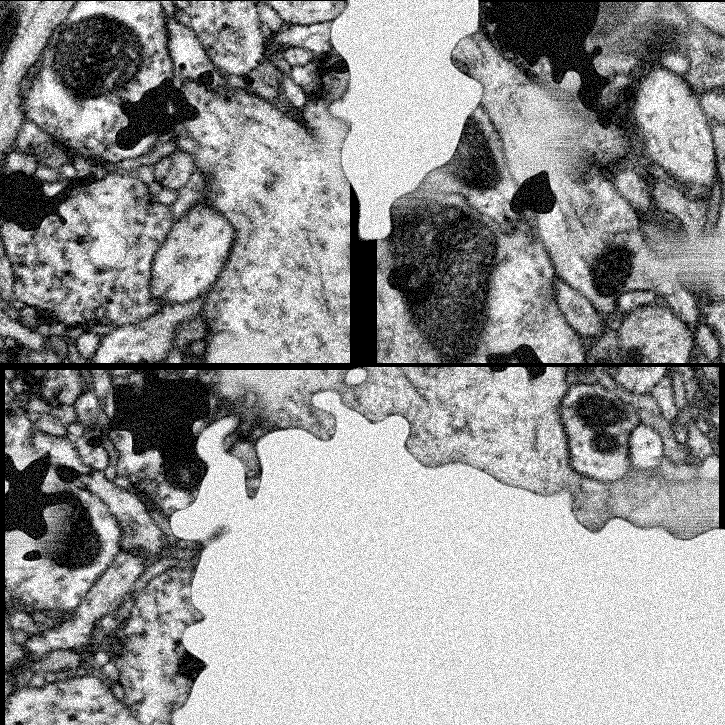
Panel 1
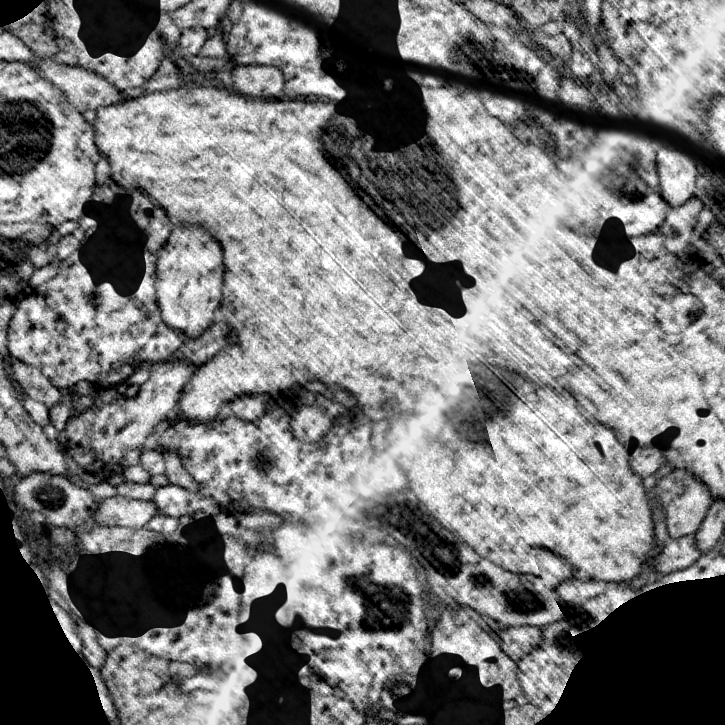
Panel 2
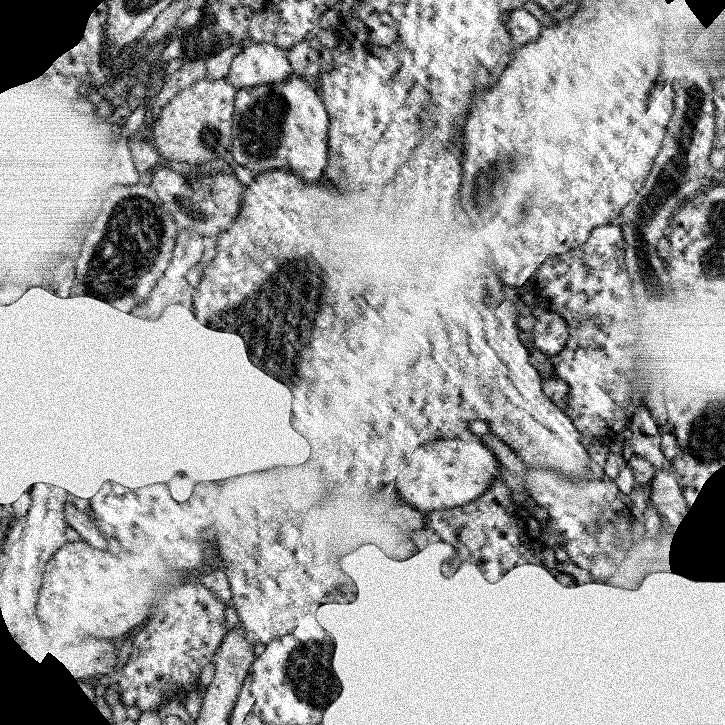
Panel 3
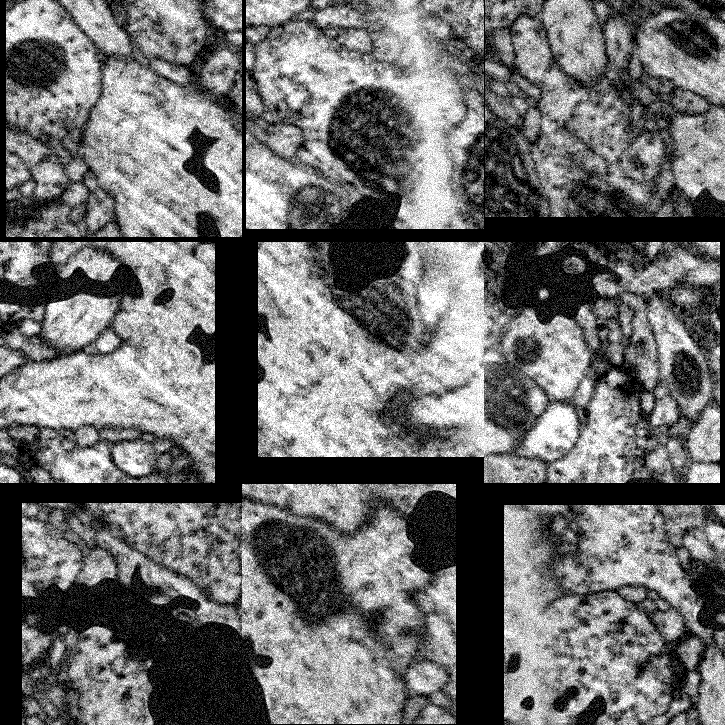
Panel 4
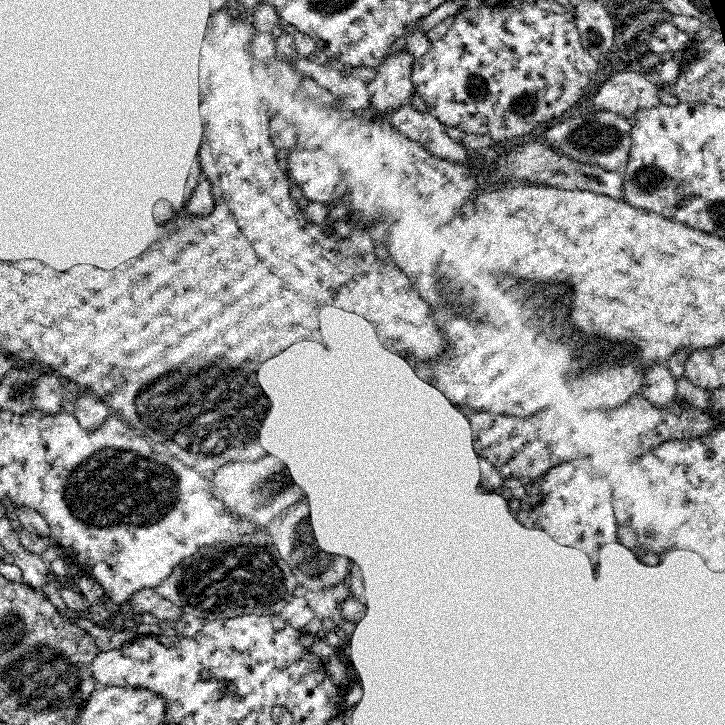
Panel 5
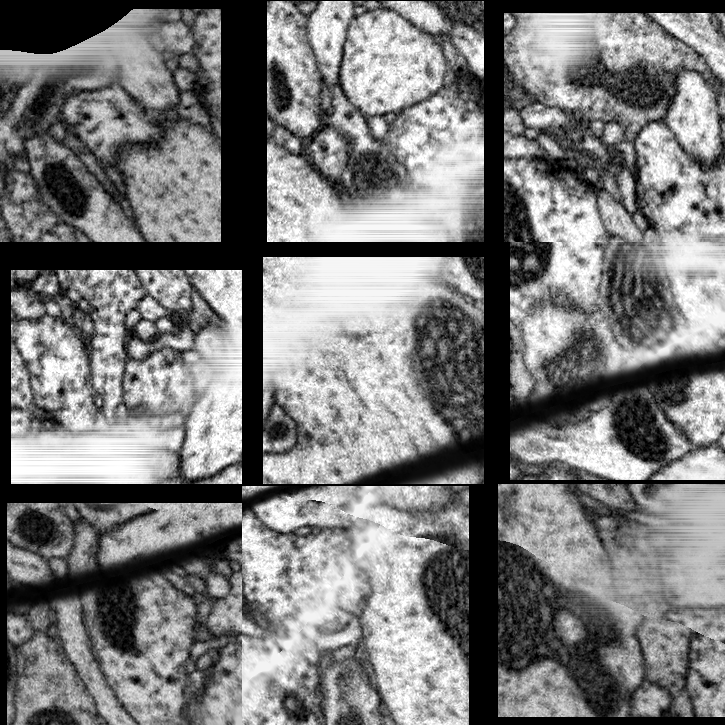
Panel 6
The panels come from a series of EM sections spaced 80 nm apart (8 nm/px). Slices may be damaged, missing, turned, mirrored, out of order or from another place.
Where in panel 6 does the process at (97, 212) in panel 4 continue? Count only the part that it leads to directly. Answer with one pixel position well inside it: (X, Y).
(210, 342)

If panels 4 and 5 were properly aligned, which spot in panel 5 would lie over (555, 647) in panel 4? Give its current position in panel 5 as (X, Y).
(658, 471)

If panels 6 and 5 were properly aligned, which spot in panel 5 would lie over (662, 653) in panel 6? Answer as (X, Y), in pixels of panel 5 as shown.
(623, 430)

